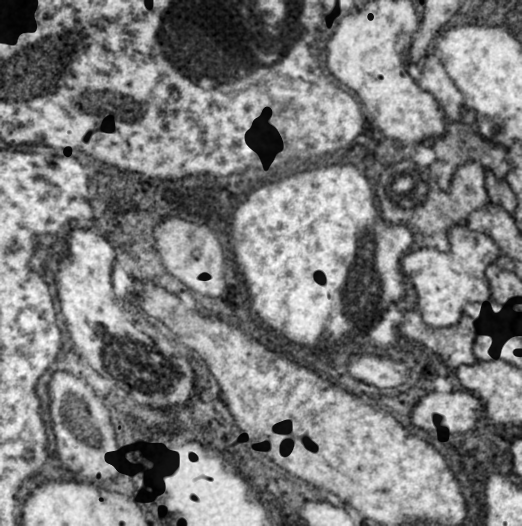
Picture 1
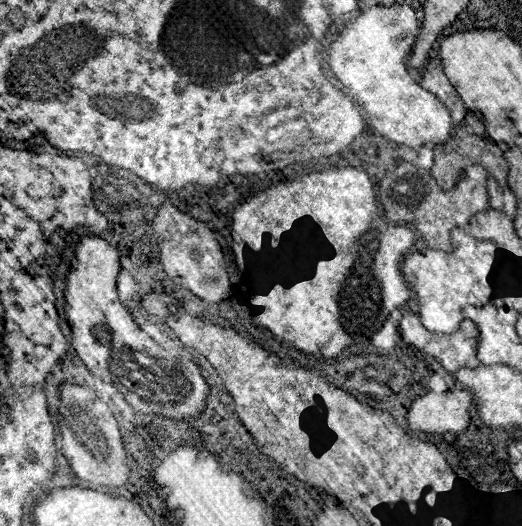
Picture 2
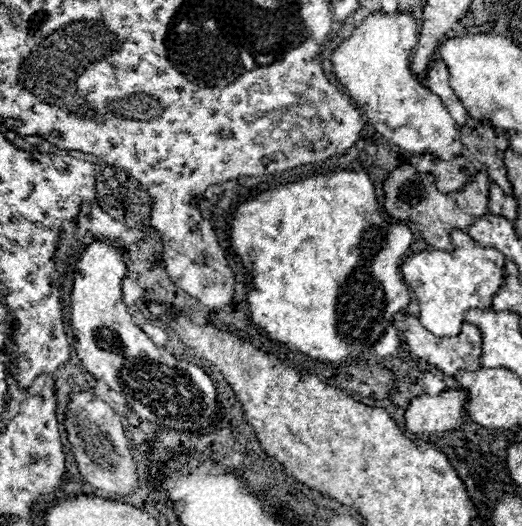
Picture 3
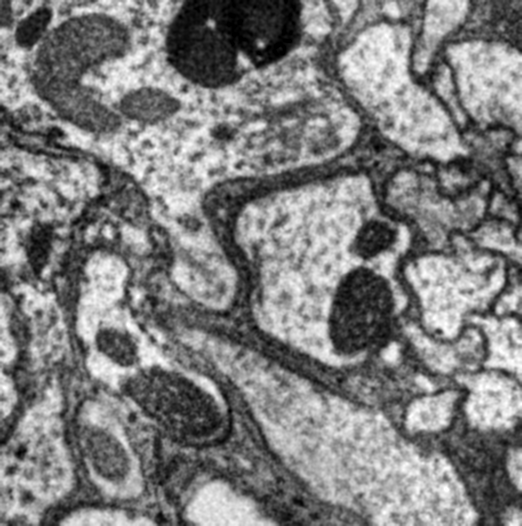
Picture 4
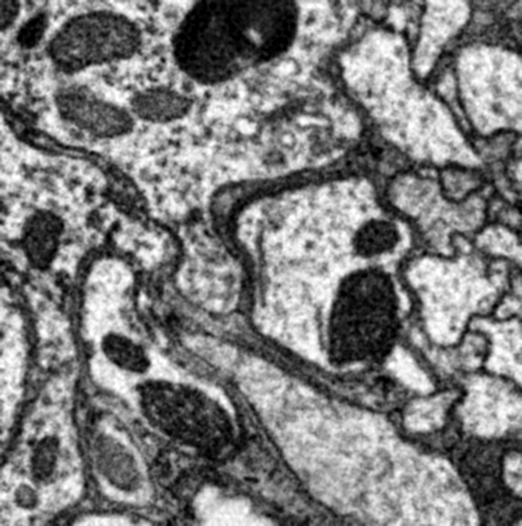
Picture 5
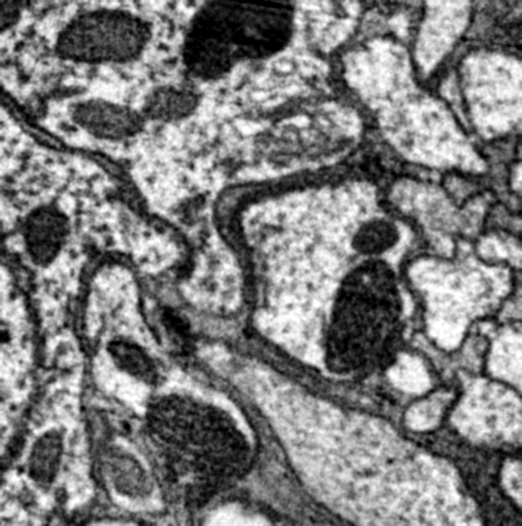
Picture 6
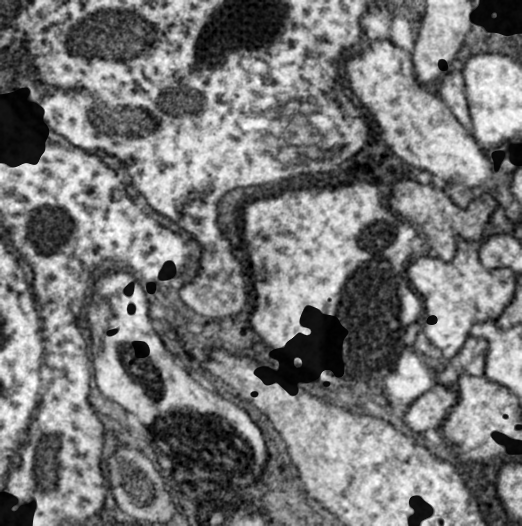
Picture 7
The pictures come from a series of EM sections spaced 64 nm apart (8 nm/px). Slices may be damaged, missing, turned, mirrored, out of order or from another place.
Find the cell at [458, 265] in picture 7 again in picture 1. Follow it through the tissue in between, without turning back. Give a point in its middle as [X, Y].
[445, 282]

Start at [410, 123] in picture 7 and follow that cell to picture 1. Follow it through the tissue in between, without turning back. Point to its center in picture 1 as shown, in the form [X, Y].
[365, 52]

